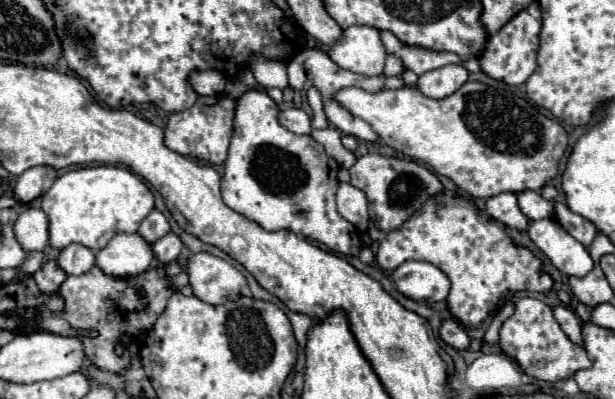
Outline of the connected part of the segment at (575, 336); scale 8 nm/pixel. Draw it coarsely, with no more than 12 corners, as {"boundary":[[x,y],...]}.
{"boundary":[[565,305],[553,307],[563,333],[583,343],[581,319]]}

